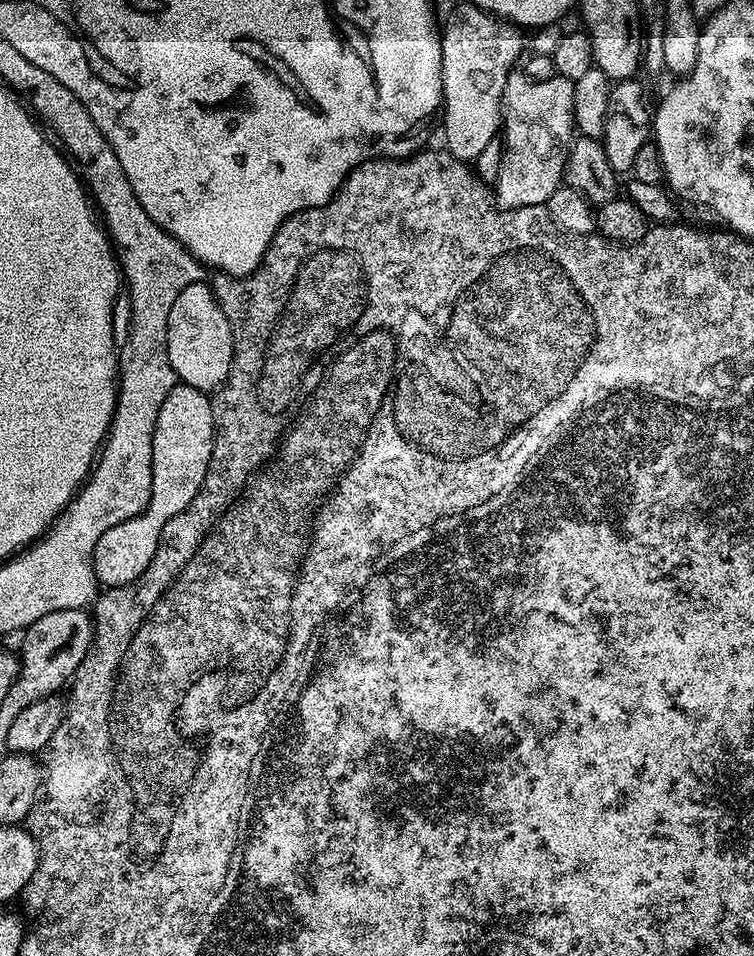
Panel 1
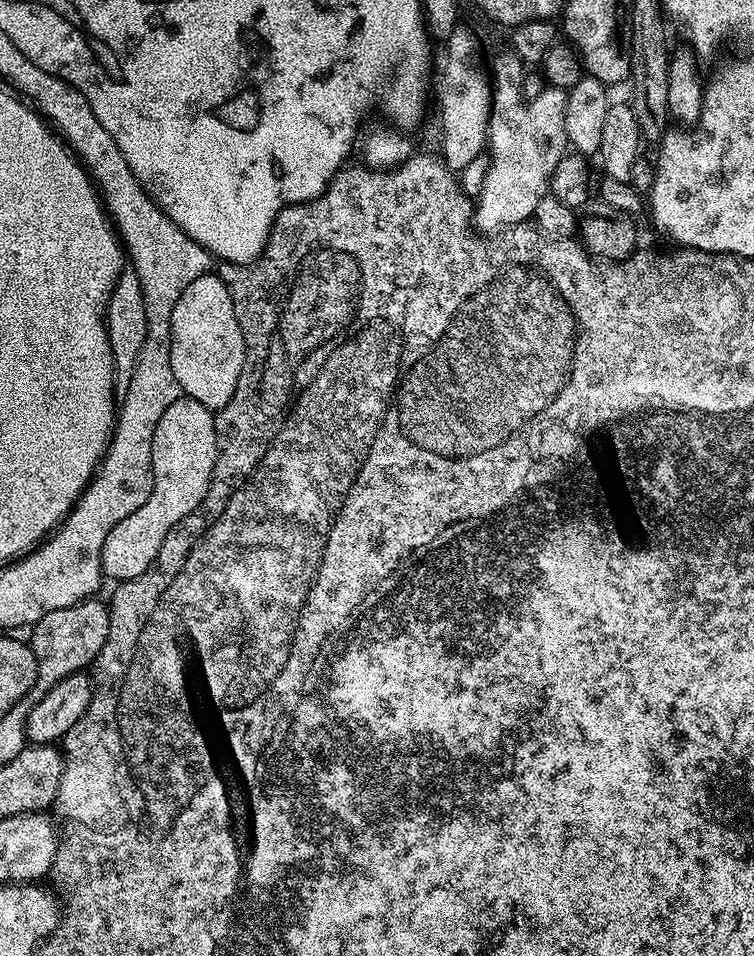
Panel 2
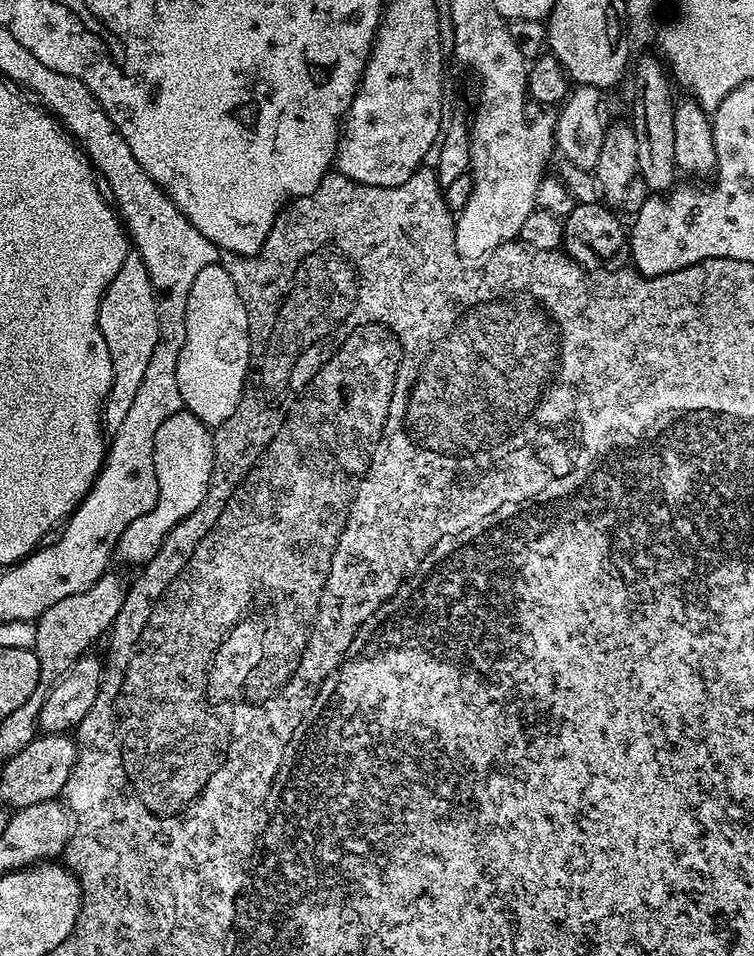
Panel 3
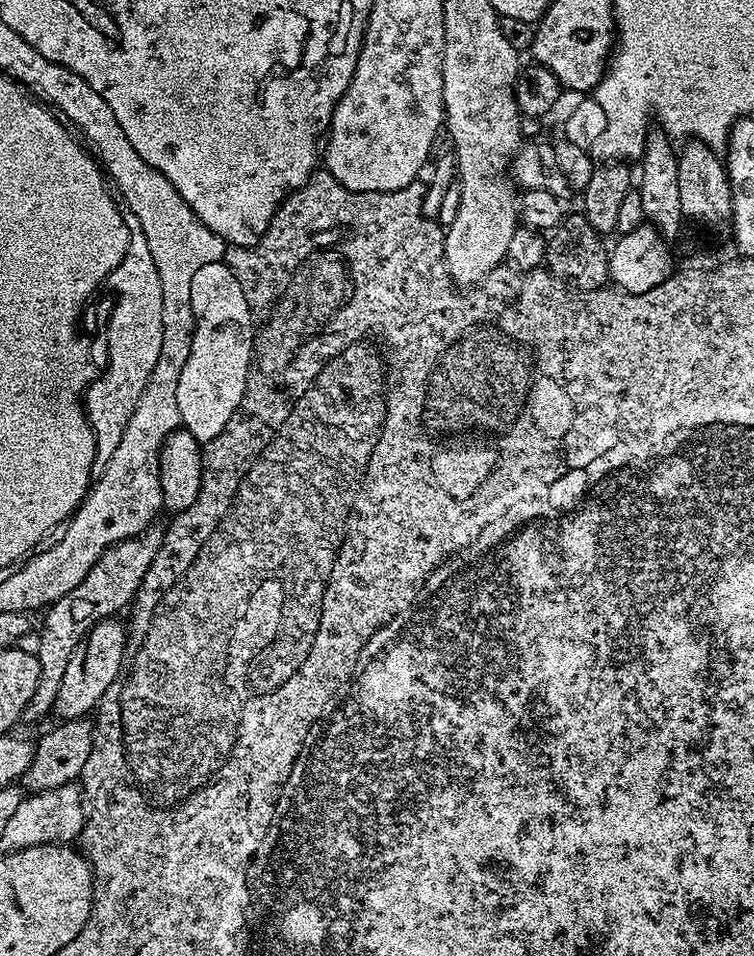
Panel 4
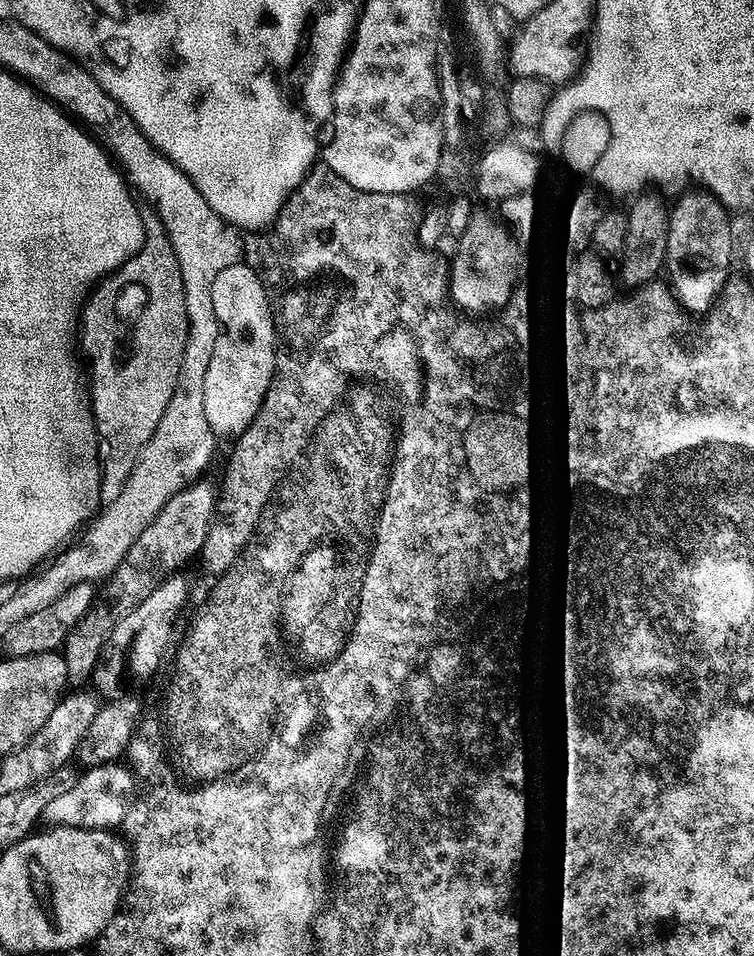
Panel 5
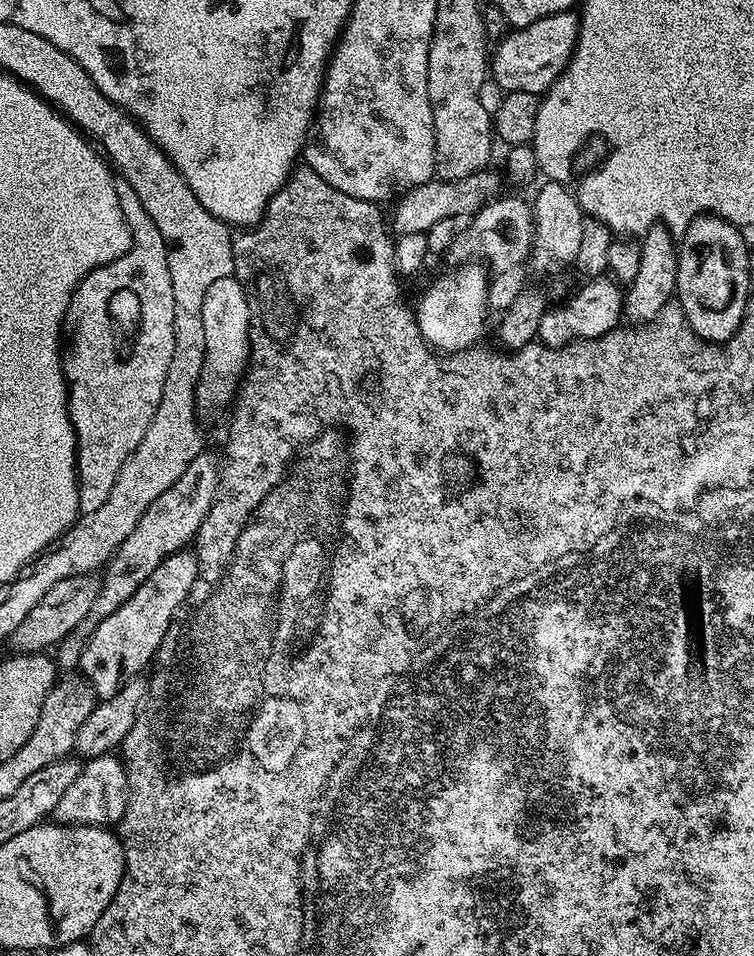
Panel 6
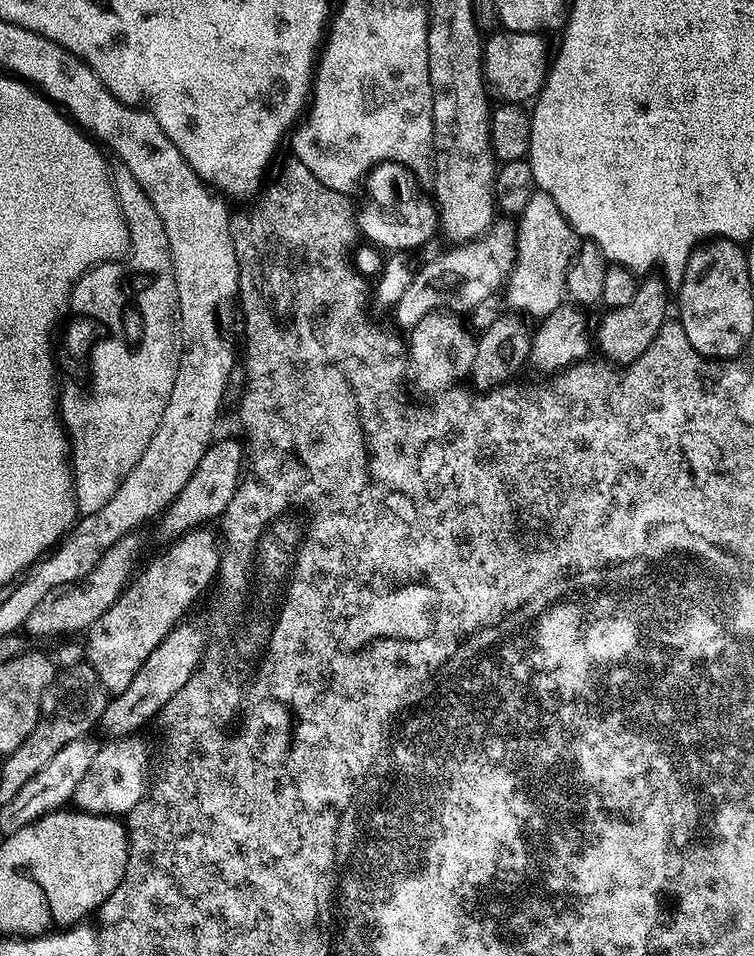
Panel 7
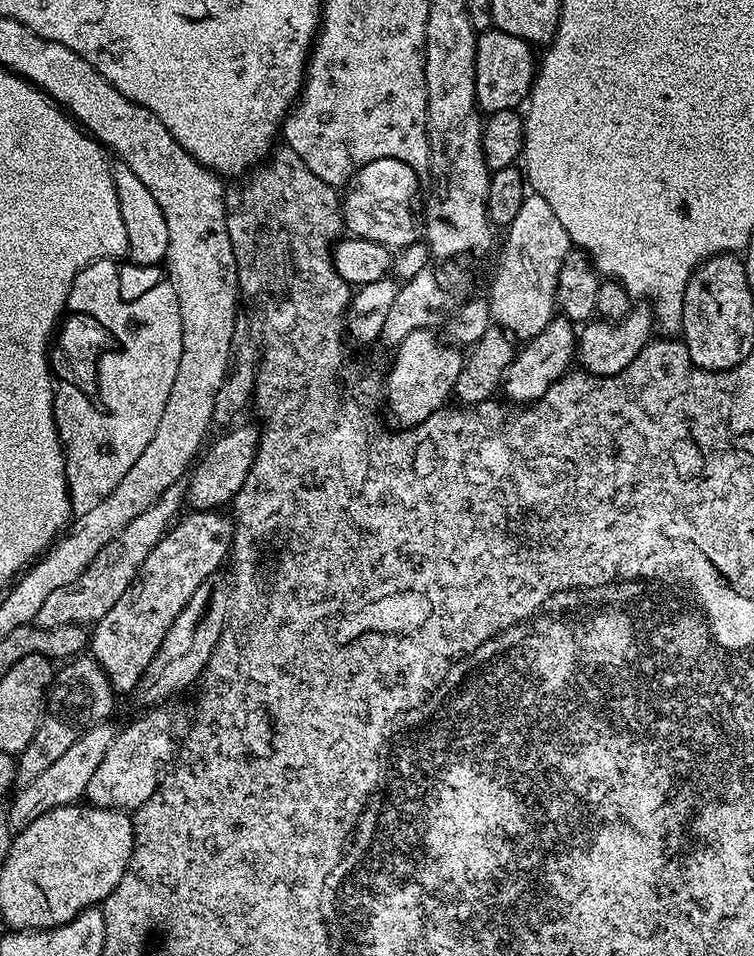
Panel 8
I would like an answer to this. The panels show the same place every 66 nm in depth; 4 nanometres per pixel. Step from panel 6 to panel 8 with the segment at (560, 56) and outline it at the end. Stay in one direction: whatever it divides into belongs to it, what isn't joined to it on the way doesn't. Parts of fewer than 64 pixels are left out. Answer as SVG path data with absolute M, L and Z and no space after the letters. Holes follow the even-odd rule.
M499 30L482 32L476 38L476 106L481 113L491 114L507 108L515 109L516 103L523 101L532 91L532 82L536 79L537 57L532 57L533 45L528 41L511 36Z

